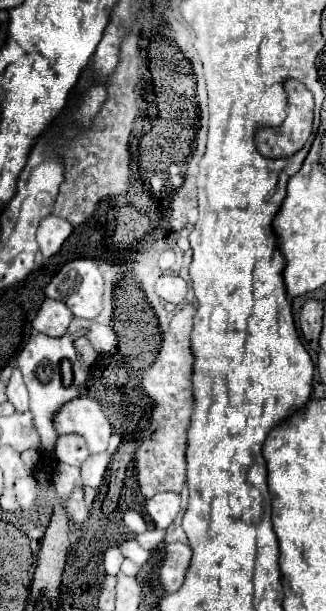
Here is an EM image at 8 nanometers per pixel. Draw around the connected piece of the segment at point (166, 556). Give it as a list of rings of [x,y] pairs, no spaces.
[[[165,544],[158,562],[159,582],[165,594],[176,592],[182,585],[189,567],[192,551],[185,544]]]

